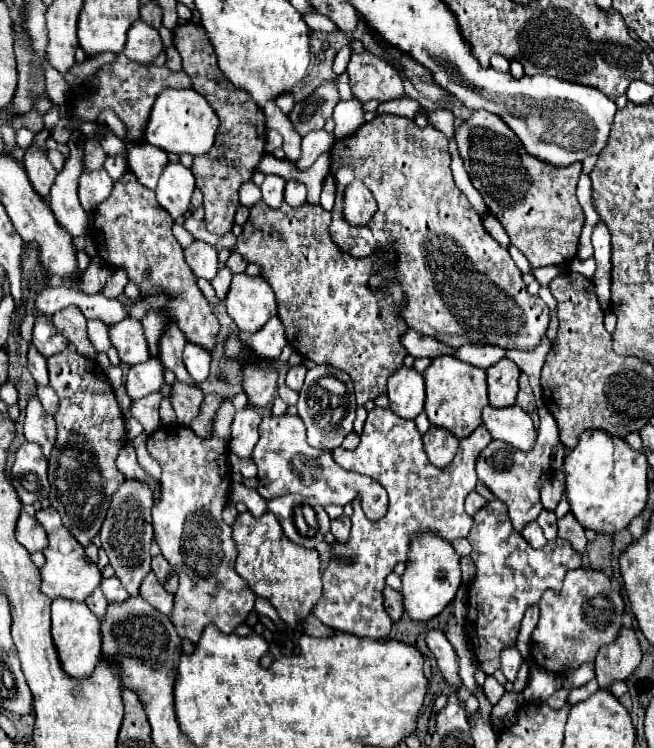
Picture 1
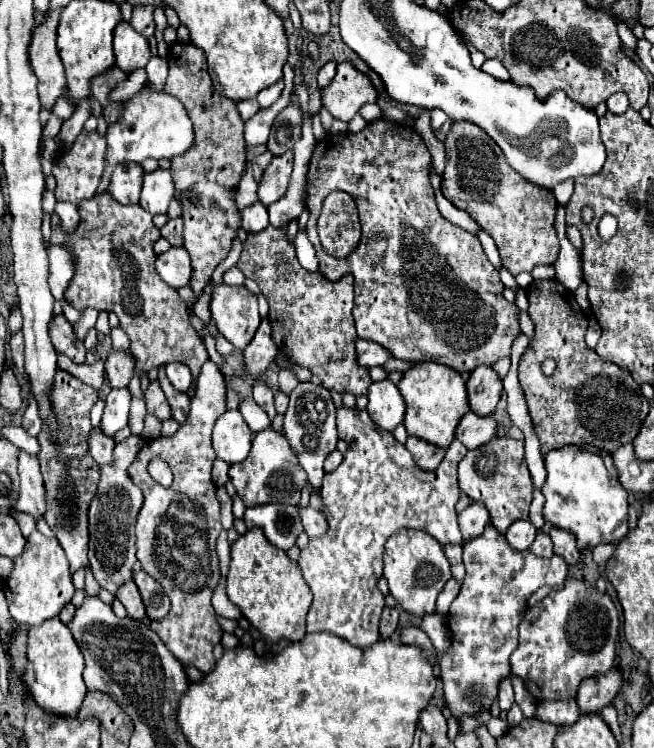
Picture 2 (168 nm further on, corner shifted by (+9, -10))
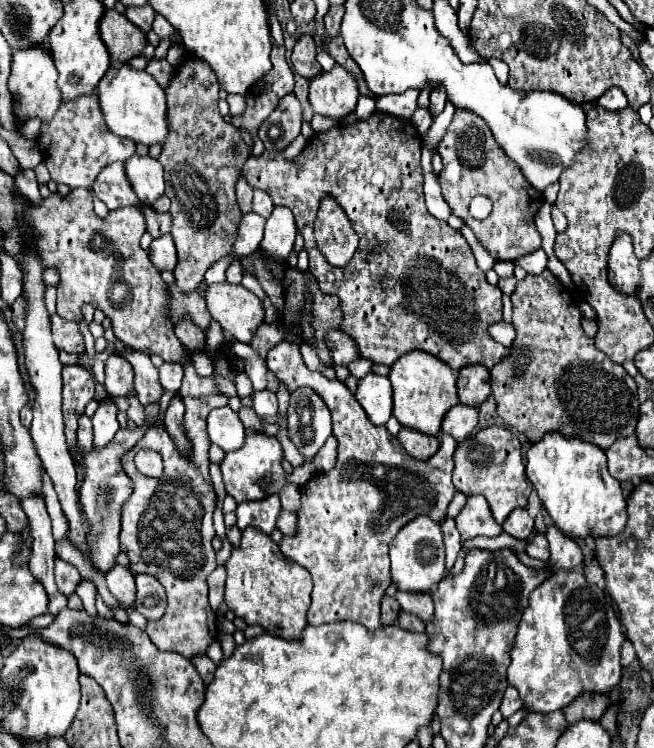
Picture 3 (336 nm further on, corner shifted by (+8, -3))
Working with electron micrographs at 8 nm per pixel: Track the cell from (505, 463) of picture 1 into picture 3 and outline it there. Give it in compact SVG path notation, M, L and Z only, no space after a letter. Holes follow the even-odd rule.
M490 426L480 430L476 436L460 442L454 452L454 474L452 482L456 490L470 494L486 496L492 516L498 524L502 524L508 514L516 508L526 508L530 496L530 482L526 478L526 464L522 460L522 444L520 440L502 426Z

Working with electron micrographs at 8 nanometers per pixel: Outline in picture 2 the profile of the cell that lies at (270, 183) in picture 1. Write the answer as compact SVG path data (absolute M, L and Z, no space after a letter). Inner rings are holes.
M259 201L255 205L243 209L241 217L243 217L243 229L247 233L259 233L259 231L263 231L269 225L267 209Z

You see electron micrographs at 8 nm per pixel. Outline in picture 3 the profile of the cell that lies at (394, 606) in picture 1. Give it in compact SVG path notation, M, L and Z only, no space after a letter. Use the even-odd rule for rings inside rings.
M384 596L384 598L382 598L382 626L392 626L392 624L396 624L398 614L400 614L400 604L398 604L394 598Z

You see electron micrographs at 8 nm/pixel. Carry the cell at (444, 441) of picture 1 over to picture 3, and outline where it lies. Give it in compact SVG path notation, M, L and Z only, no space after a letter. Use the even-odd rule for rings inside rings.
M402 428L398 434L398 440L404 446L404 450L416 460L428 460L440 448L440 440L436 436L426 436L412 428Z

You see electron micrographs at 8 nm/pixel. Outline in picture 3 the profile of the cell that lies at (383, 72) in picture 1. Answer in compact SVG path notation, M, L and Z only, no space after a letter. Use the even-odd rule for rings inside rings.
M336 64L330 72L320 72L312 78L308 98L316 114L342 120L358 104L358 82L344 66Z

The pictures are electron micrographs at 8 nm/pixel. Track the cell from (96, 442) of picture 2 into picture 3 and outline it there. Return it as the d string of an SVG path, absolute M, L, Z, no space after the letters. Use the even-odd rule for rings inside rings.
M84 414L78 420L78 444L84 450L94 450L94 434L92 434L92 420Z

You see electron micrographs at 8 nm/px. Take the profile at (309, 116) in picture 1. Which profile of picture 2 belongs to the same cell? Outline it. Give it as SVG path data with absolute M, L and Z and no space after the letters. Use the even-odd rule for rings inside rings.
M287 105L273 121L267 149L279 157L301 139L301 109L297 105Z

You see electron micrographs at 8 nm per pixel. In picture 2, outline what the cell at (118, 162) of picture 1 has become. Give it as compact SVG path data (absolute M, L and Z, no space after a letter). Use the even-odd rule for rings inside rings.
M141 87L131 99L123 103L123 113L117 123L107 127L107 167L101 179L101 191L107 189L109 177L119 163L143 159L171 159L183 155L193 145L193 123L185 113L185 107L179 99L173 99L165 91L155 91L153 87Z

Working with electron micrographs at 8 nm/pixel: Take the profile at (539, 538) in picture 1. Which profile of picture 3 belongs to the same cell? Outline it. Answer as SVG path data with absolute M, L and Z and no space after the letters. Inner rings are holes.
M518 508L518 510L514 510L514 512L506 518L506 522L502 524L502 528L504 528L504 532L508 532L510 536L522 540L522 538L528 538L530 532L534 530L534 518L528 514L526 508Z

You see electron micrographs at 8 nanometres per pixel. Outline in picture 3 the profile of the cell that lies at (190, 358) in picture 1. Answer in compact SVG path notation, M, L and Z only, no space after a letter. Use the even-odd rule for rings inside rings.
M164 362L158 368L158 372L160 372L162 388L172 394L178 394L180 386L182 386L182 378L184 378L184 366L178 362Z

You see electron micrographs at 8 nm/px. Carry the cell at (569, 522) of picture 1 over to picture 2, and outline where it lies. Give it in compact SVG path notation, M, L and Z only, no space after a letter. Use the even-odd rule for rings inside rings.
M551 527L549 537L551 537L551 541L553 541L553 551L555 551L555 555L563 557L567 565L575 565L575 563L579 561L581 553L579 553L579 549L575 547L575 539L573 539L573 535L571 535L569 531L561 531L561 529Z

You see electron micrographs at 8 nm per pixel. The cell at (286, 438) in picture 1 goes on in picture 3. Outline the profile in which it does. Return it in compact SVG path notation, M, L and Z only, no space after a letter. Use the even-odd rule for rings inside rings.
M250 432L246 436L246 444L238 452L228 452L220 464L222 478L226 492L236 500L236 502L246 502L246 500L262 500L266 496L278 494L282 488L288 486L288 472L282 466L284 460L284 450L282 444L276 440L276 436L268 436L264 432Z

